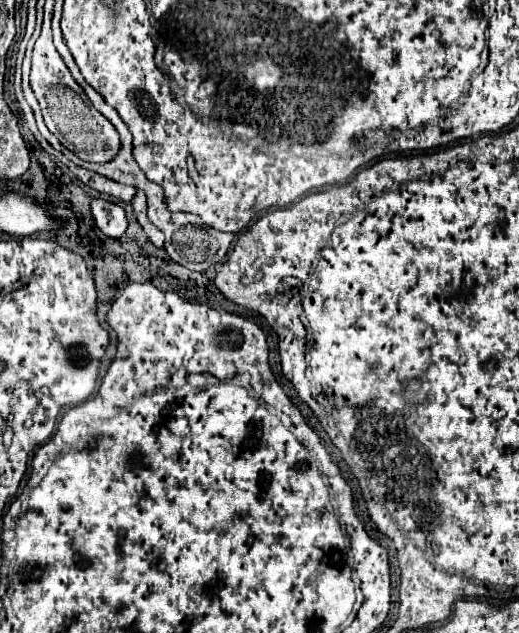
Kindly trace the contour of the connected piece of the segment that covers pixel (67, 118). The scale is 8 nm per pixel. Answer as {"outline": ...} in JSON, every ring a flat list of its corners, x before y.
{"outline":[[45,16,41,36,37,38,35,48,33,48,31,88,33,88,33,92,41,104,43,118,45,118,49,132,53,136,57,136,57,140,67,150,71,150,73,154,77,154,85,162,97,162,97,164,111,162,117,156,117,152,121,150,119,132,99,110,89,106,89,100,87,100,83,88,75,82,75,78,71,76,63,58,59,56,57,48,53,46,51,16]]}

